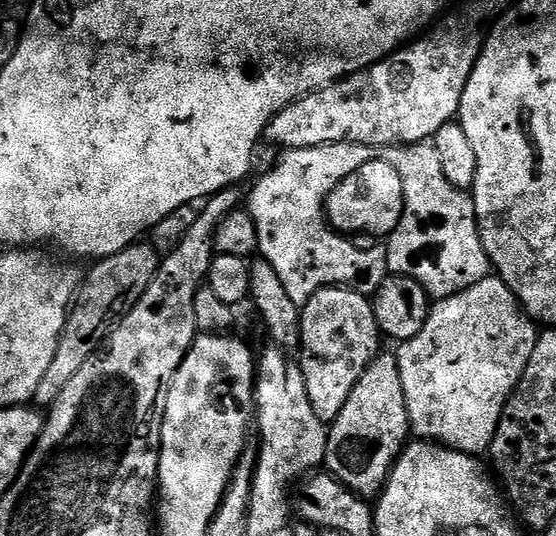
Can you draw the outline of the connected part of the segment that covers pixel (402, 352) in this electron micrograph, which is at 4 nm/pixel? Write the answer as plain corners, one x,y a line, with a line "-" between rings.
499,276
479,280
472,287
437,301
428,311
422,332
409,342
399,343
395,351
411,433
417,439
446,446
449,450
461,450
473,456
487,455
508,397
522,380
530,356
534,356
537,337
537,323
524,313
512,289

